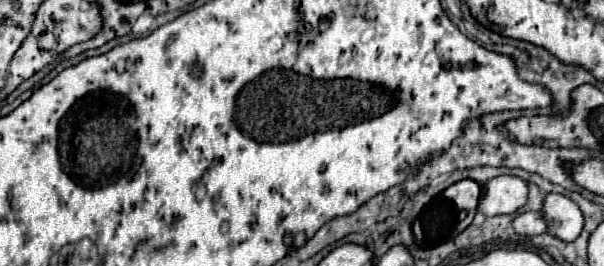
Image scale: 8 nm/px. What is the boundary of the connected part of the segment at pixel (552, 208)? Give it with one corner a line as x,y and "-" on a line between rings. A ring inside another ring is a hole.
547,194
543,200
543,218
547,232
563,242
573,242
583,228
579,206
563,194

